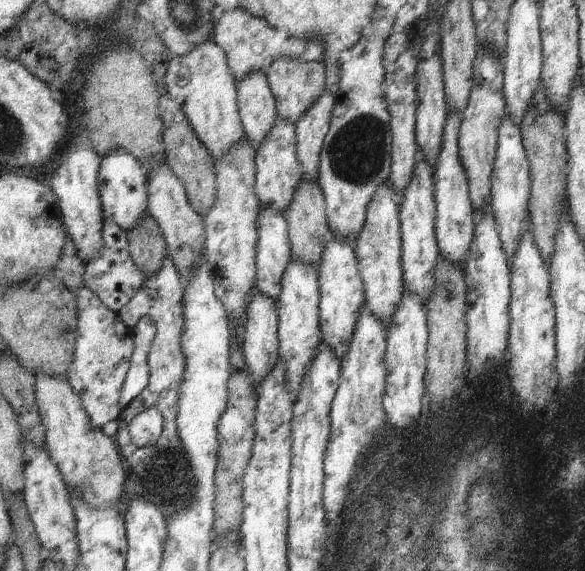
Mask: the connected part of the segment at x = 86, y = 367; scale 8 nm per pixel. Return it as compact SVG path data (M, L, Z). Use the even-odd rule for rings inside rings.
M84 285L73 291L78 299L78 339L75 359L67 373L71 388L82 399L85 411L91 417L91 425L104 428L107 423L119 420L121 391L135 353L133 328L128 327L119 312L112 311L101 297Z

